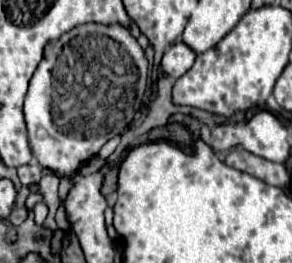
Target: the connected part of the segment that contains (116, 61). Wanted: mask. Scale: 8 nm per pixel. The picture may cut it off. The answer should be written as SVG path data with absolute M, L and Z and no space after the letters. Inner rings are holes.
M119 23L77 25L71 31L63 33L59 39L49 41L45 45L43 59L29 81L29 91L23 103L29 145L39 165L55 171L57 175L75 173L87 159L95 157L109 139L119 135L131 123L141 107L145 85L147 57L131 31Z

